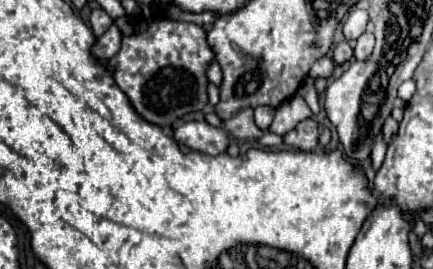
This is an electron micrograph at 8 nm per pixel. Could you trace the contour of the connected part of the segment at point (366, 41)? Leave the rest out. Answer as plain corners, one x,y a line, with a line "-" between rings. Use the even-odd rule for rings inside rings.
363,33
363,35
357,39
357,45
355,45
355,59
359,59
359,61
367,59
367,57
371,55
373,47
375,47
375,37
373,37
373,33

